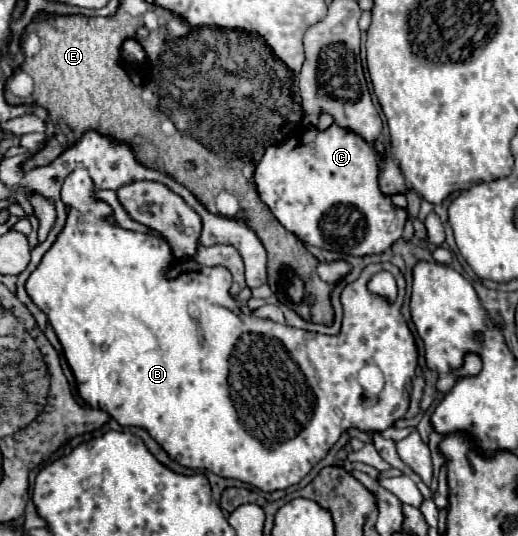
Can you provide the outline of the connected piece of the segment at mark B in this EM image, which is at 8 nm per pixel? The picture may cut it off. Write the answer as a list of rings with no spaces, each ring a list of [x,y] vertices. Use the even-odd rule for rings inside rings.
[[[77,168],[73,170],[61,188],[61,200],[65,204],[67,210],[67,220],[63,230],[59,232],[57,240],[53,242],[53,246],[45,252],[43,260],[39,262],[39,266],[31,272],[25,290],[31,296],[31,300],[47,314],[61,346],[63,346],[63,354],[67,358],[67,364],[73,370],[75,382],[77,382],[77,392],[79,396],[93,408],[101,408],[105,410],[113,420],[117,420],[121,426],[143,426],[145,430],[149,430],[149,434],[167,450],[167,454],[177,460],[181,466],[187,468],[199,468],[199,470],[209,470],[217,476],[223,478],[235,478],[241,482],[249,482],[255,488],[263,490],[263,492],[273,492],[273,490],[283,490],[289,488],[297,482],[301,482],[309,470],[321,460],[325,458],[325,454],[329,452],[329,448],[339,440],[341,432],[345,428],[361,428],[365,432],[381,432],[385,428],[389,428],[389,422],[393,424],[395,420],[403,418],[407,408],[409,408],[409,396],[411,396],[411,380],[415,376],[415,368],[417,368],[417,344],[415,338],[401,314],[406,284],[403,280],[403,274],[399,272],[397,266],[389,264],[389,262],[381,262],[381,264],[369,264],[363,268],[361,276],[347,284],[341,292],[341,304],[343,304],[343,326],[341,332],[337,336],[327,336],[327,334],[315,334],[315,332],[307,332],[307,330],[299,330],[287,324],[277,324],[271,320],[259,320],[255,316],[243,314],[237,306],[237,302],[231,298],[229,288],[231,288],[231,272],[223,266],[211,266],[211,268],[201,268],[197,266],[197,270],[193,272],[181,272],[181,262],[175,258],[171,246],[167,244],[167,240],[163,238],[155,238],[153,234],[141,234],[141,232],[133,232],[133,230],[123,230],[121,226],[109,222],[113,208],[97,198],[97,188],[89,176],[89,172],[85,168]],[[387,270],[395,276],[397,280],[397,300],[389,302],[387,298],[369,292],[367,284],[371,280],[373,274]],[[243,334],[251,334],[251,364],[243,364],[239,360],[235,360],[235,386],[229,386],[229,372],[231,372],[231,354],[237,346],[237,340]],[[367,364],[375,364],[381,368],[381,372],[385,374],[385,388],[379,394],[377,402],[371,406],[365,406],[363,402],[363,388],[357,382],[357,374],[363,366]]]

